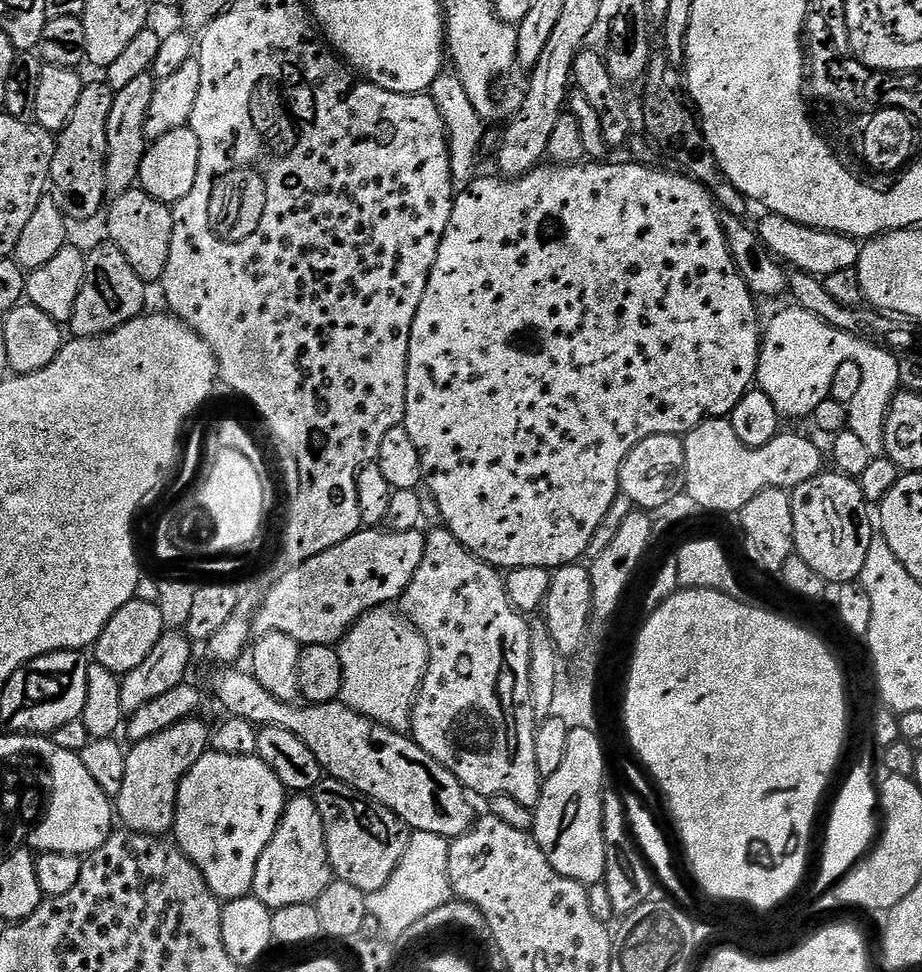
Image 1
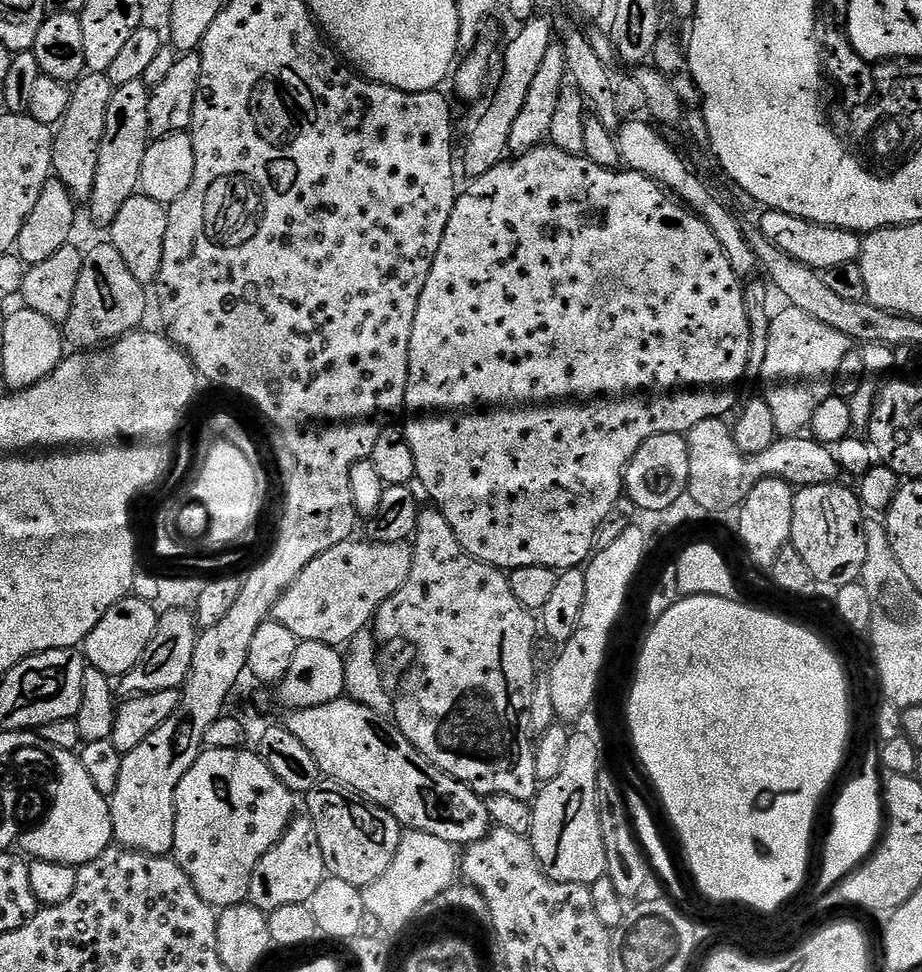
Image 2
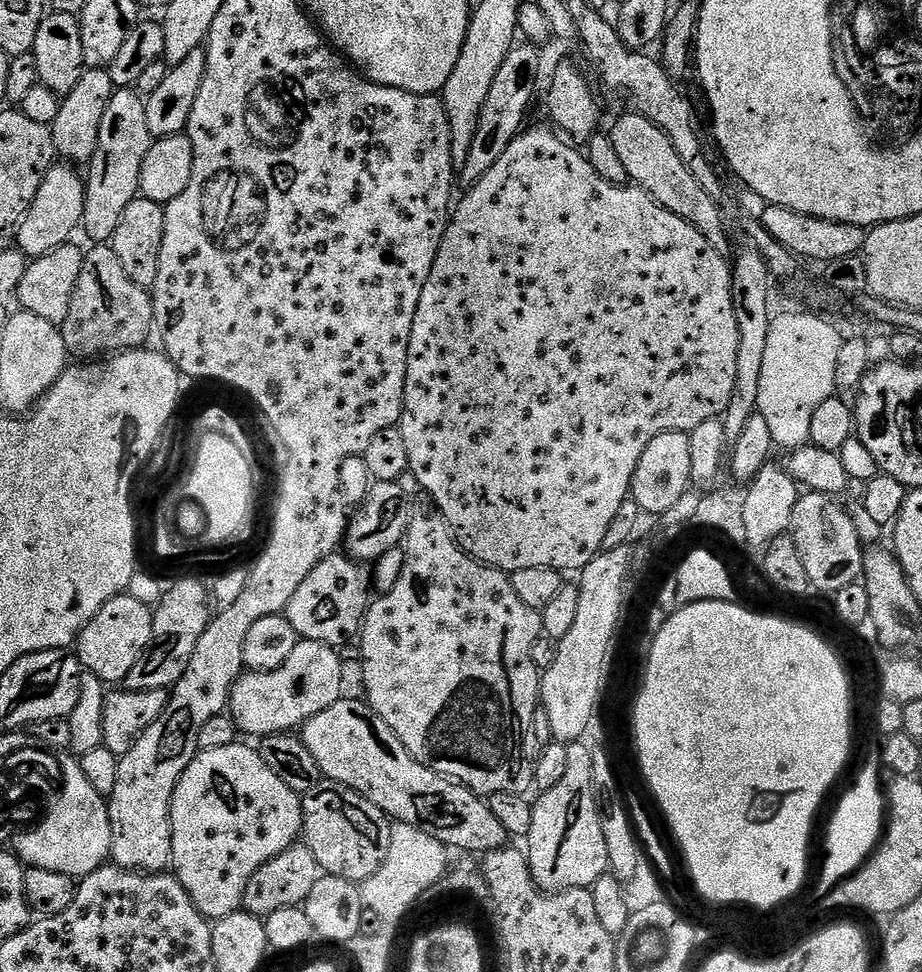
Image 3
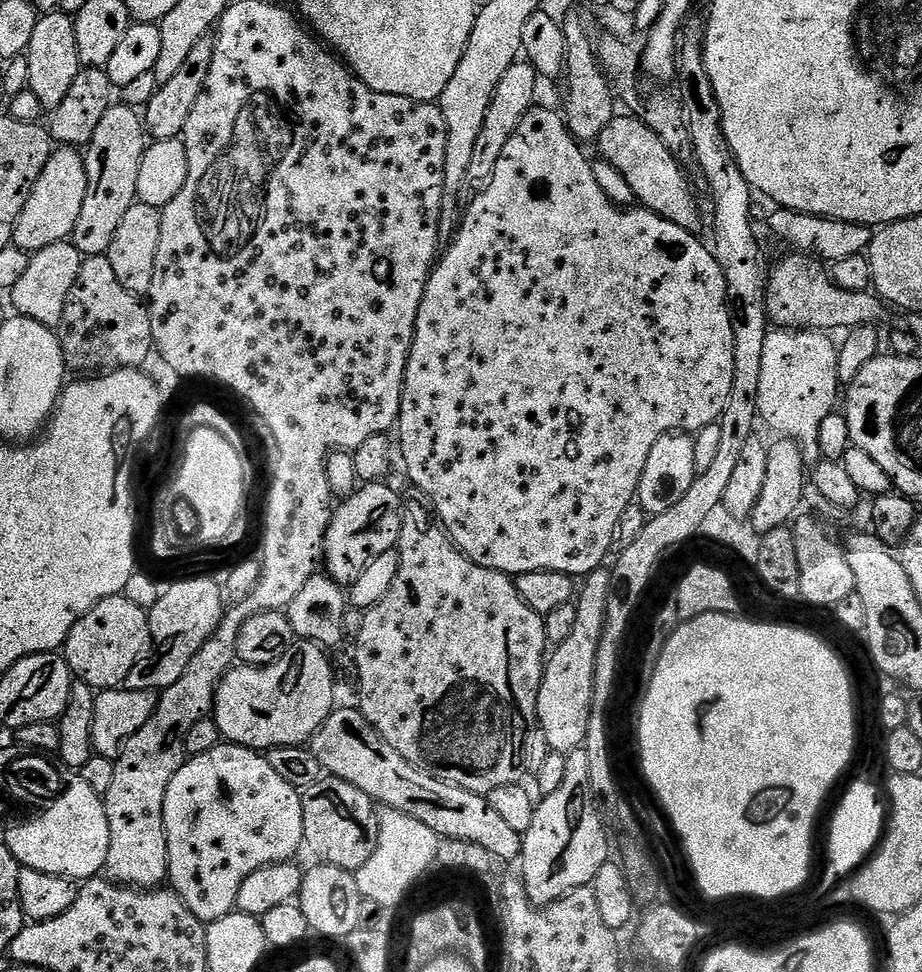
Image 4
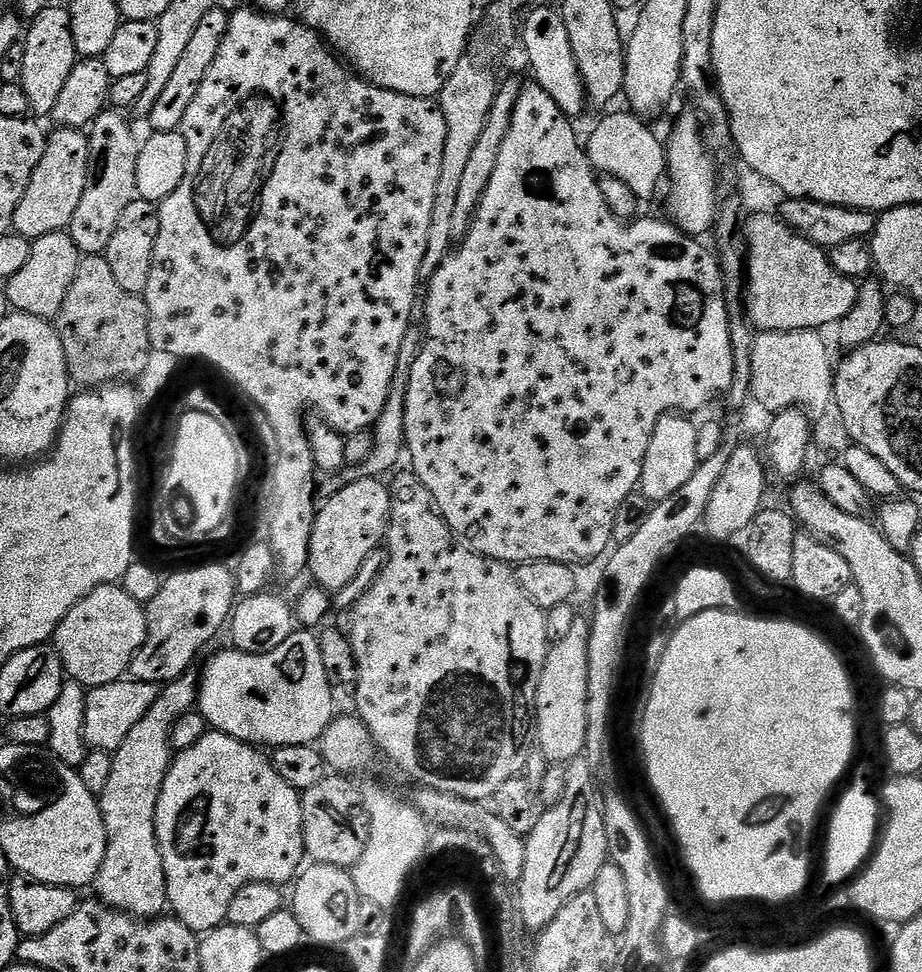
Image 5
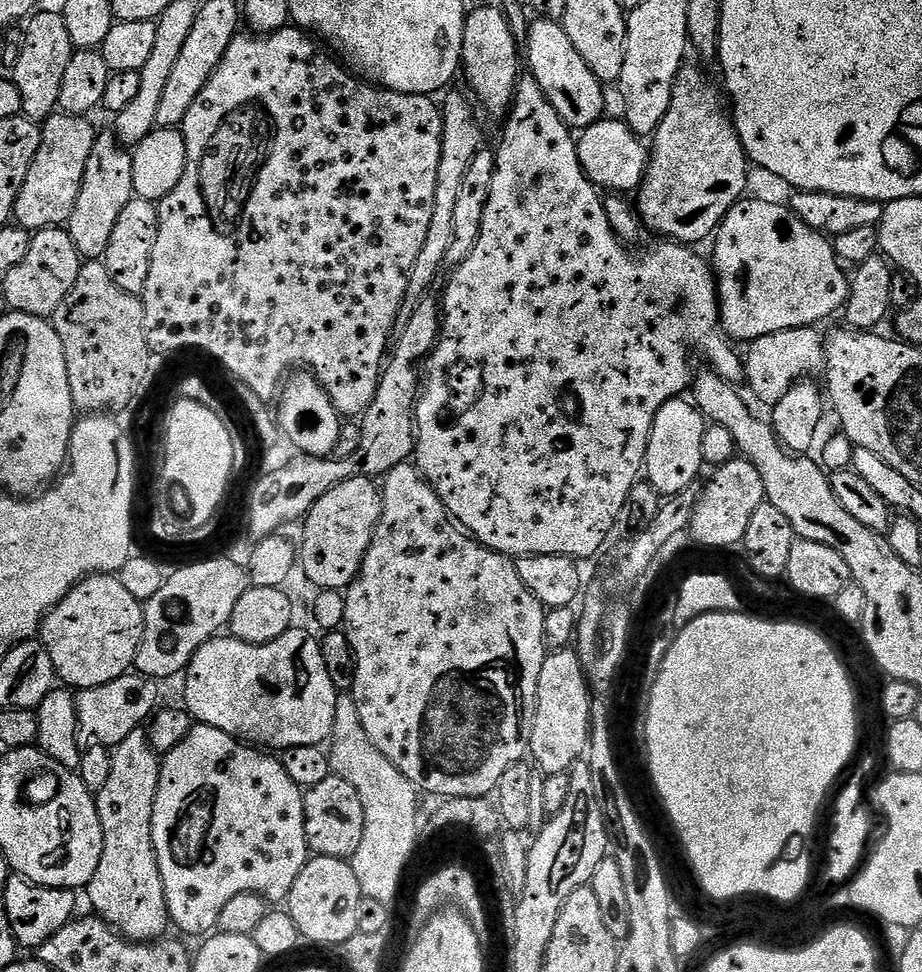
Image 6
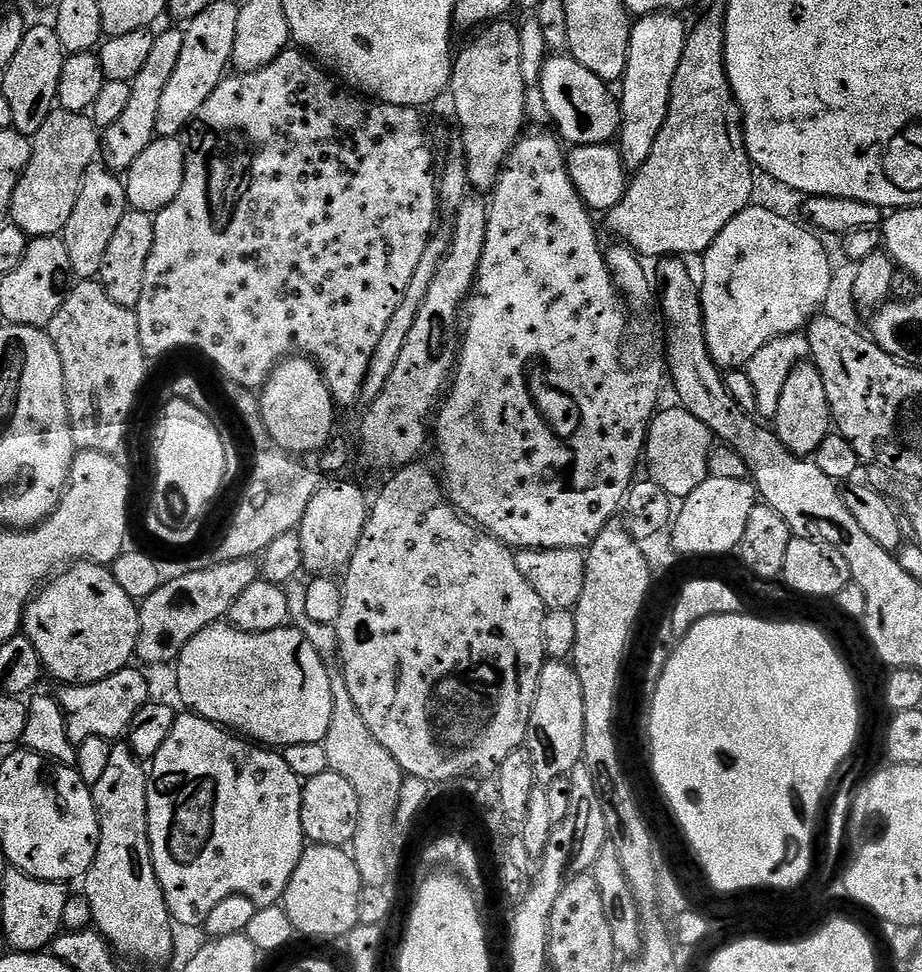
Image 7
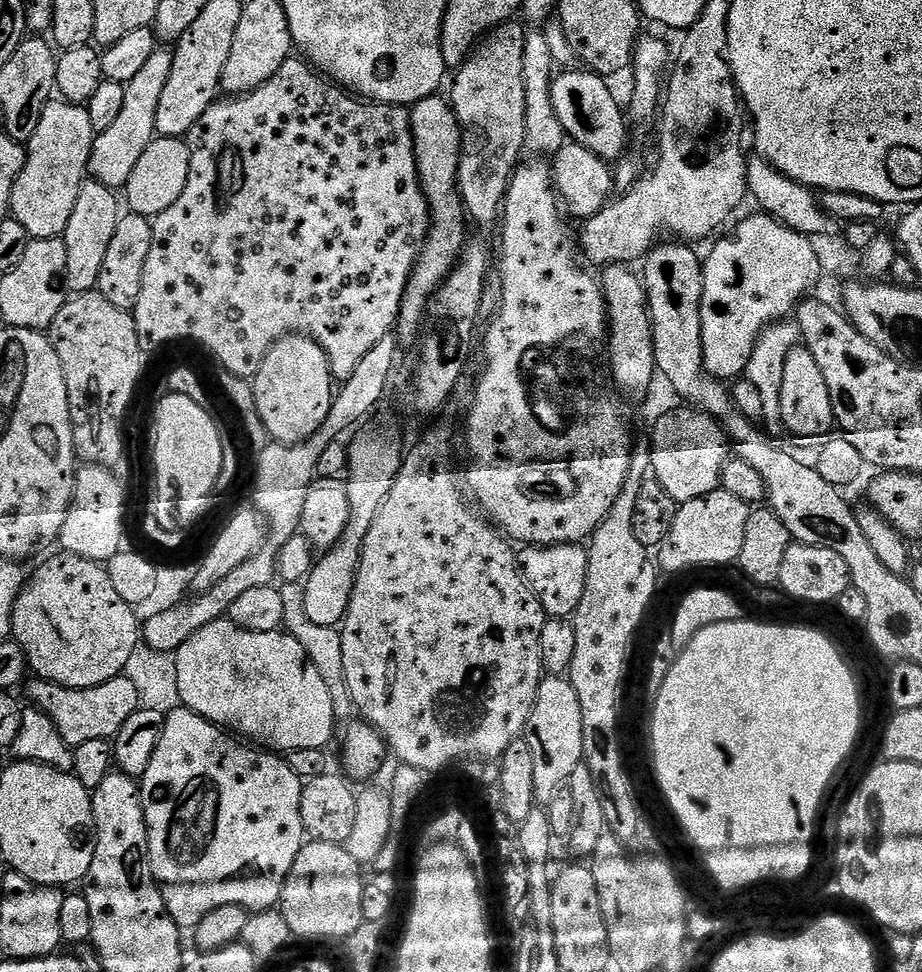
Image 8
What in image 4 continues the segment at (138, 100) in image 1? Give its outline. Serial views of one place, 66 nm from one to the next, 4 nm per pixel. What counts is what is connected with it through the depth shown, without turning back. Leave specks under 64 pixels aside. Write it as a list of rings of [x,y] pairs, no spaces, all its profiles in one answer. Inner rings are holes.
[[[113,103],[102,114],[102,122],[98,122],[98,130],[94,130],[94,138],[84,152],[86,202],[82,202],[82,211],[70,237],[81,256],[105,255],[126,210],[137,203],[138,169],[142,167],[145,147],[146,129],[141,113],[129,104]]]

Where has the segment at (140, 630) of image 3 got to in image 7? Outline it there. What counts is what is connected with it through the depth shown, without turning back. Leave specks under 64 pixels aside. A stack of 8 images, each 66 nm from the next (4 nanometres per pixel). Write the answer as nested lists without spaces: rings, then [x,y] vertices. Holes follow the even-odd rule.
[[[76,562],[61,571],[51,582],[32,597],[24,612],[23,635],[38,650],[43,671],[48,672],[61,685],[93,684],[110,674],[118,674],[129,667],[136,656],[136,643],[140,633],[140,609],[114,578],[111,567],[103,564]]]

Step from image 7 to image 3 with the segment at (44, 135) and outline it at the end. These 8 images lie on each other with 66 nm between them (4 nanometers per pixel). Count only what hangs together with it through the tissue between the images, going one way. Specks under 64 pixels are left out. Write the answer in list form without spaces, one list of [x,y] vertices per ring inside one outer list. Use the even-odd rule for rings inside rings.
[[[67,162],[53,163],[52,168],[42,178],[42,186],[38,186],[38,194],[34,194],[34,202],[20,219],[16,230],[15,247],[25,256],[35,258],[46,255],[50,250],[69,243],[72,236],[81,227],[84,218],[84,185],[85,177],[80,176],[75,167]]]

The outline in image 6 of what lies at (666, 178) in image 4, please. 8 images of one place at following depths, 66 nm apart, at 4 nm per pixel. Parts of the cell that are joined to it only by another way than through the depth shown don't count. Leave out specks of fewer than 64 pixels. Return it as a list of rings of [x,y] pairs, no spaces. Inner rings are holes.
[[[605,118],[583,129],[579,133],[576,149],[582,170],[588,176],[588,181],[596,185],[597,189],[609,188],[606,190],[612,194],[632,194],[644,180],[650,155],[649,149],[645,141],[635,136],[623,119]]]

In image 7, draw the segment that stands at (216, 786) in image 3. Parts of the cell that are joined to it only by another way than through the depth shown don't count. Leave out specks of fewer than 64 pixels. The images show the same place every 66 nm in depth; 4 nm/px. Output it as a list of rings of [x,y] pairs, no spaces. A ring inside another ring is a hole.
[[[195,714],[177,715],[174,730],[170,730],[170,738],[162,744],[162,750],[150,761],[150,779],[148,781],[148,841],[152,847],[152,865],[164,892],[164,901],[173,921],[184,928],[199,929],[208,915],[224,898],[245,896],[258,906],[276,906],[283,901],[284,891],[288,889],[290,878],[298,866],[306,847],[302,830],[302,794],[304,789],[300,777],[286,766],[283,755],[279,751],[257,746],[229,729],[212,724],[206,718]]]

